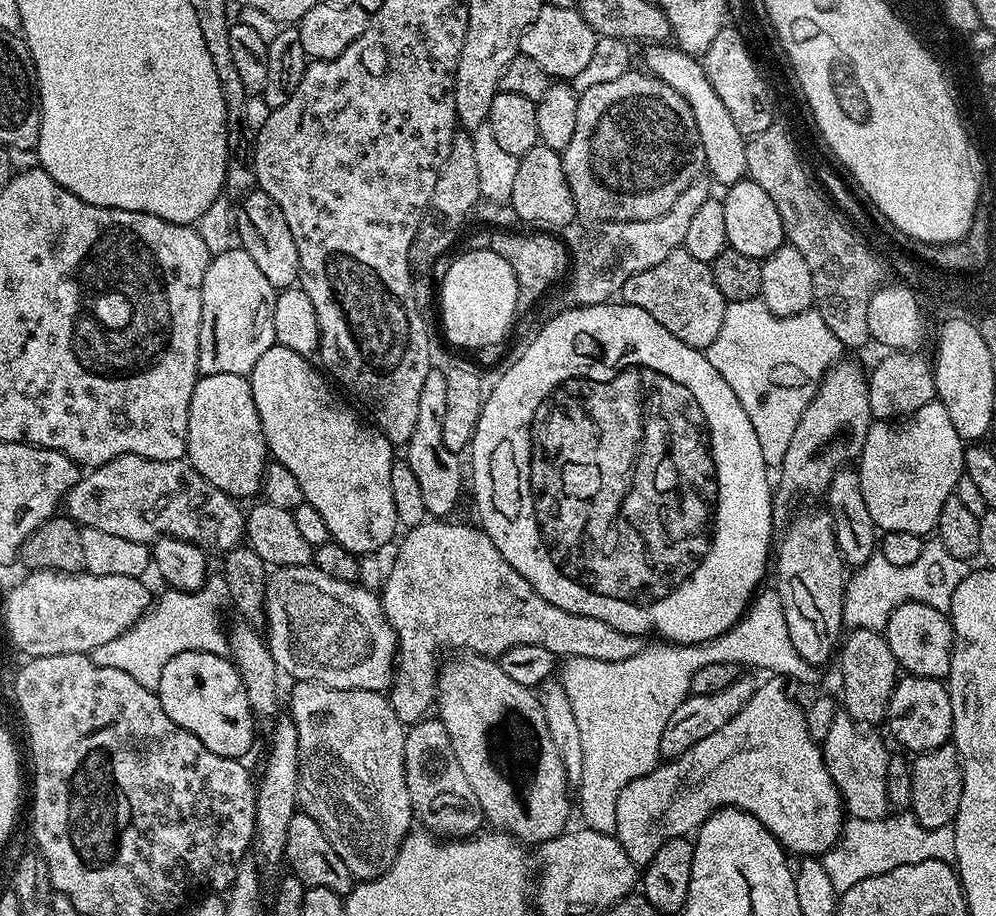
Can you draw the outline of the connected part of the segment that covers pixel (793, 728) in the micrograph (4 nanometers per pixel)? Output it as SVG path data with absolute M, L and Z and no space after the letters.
M773 676L758 684L742 710L721 729L622 790L614 835L633 864L647 866L666 841L687 837L704 824L710 813L723 807L740 808L758 818L789 853L798 852L806 858L822 856L837 843L844 823L843 800L825 766L823 749L808 728L807 715L792 700L785 684L781 677Z

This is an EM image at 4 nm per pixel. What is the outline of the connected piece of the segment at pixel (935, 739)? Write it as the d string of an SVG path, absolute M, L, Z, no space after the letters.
M901 675L888 699L886 725L892 736L912 754L929 752L952 739L952 711L950 694L944 680L931 680L925 676Z

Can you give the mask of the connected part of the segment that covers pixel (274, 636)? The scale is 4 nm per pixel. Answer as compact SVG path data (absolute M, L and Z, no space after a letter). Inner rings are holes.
M309 565L277 568L267 577L266 643L283 675L285 672L293 681L313 680L331 688L391 689L398 659L396 631L386 618L381 597L360 586L330 578Z

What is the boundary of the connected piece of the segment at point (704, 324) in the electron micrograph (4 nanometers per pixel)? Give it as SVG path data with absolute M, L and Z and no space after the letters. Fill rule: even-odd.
M683 246L677 248L674 254L670 254L662 262L658 262L658 266L650 266L650 270L642 270L634 274L634 278L630 278L622 286L619 295L625 304L642 306L646 314L652 315L659 324L666 326L666 330L670 330L670 334L674 334L674 338L686 342L686 346L691 348L708 349L710 342L718 338L718 330L722 330L726 301L722 290L718 290L714 282L709 261L694 258L694 254L690 254Z

